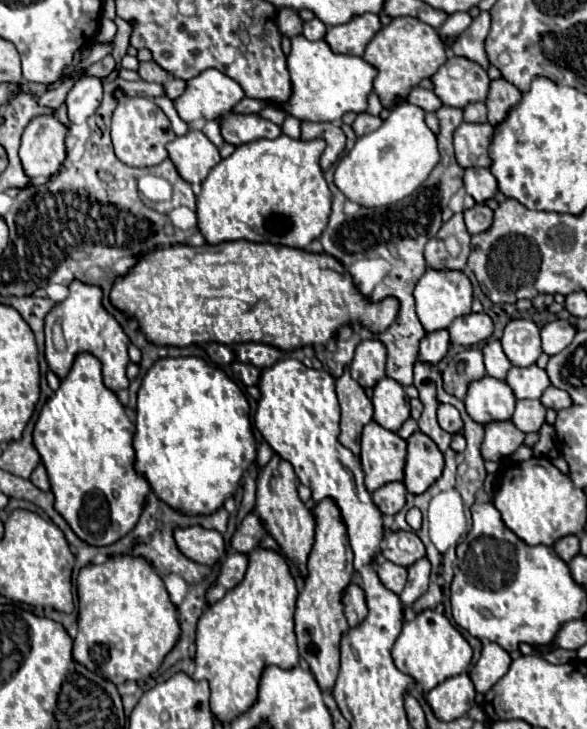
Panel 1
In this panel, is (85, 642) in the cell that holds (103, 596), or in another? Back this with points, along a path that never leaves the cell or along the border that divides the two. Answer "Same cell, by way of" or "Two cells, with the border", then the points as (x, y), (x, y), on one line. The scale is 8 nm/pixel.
Same cell, by way of (88, 618)

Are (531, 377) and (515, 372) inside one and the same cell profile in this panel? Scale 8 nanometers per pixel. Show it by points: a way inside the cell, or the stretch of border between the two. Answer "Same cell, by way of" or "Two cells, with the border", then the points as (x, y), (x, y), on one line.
Same cell, by way of (517, 382)

